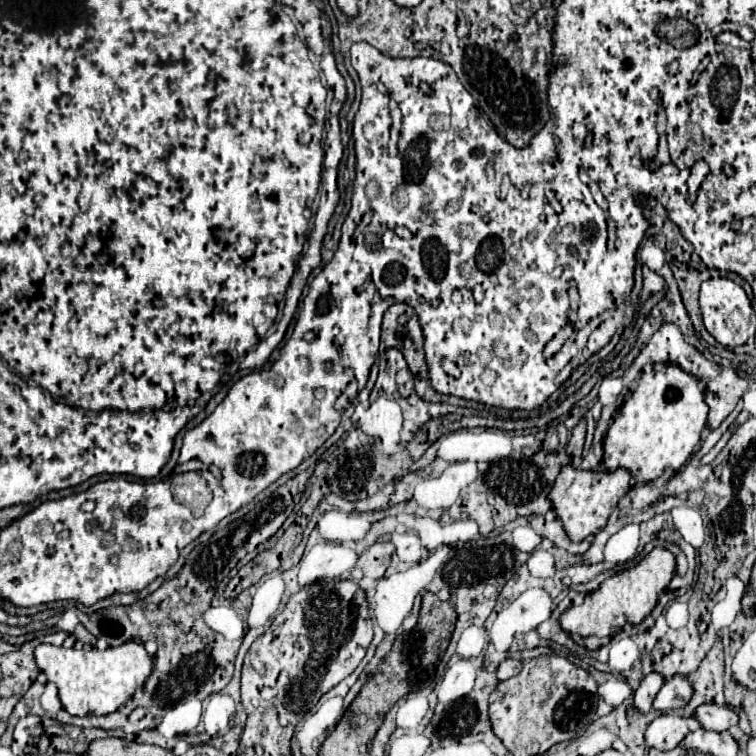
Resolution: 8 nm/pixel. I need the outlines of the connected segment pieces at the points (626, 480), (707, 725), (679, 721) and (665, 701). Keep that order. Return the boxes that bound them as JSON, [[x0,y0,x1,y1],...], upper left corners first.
[[549,465,631,543],[693,703,737,731],[645,713,689,751],[653,675,693,711]]

